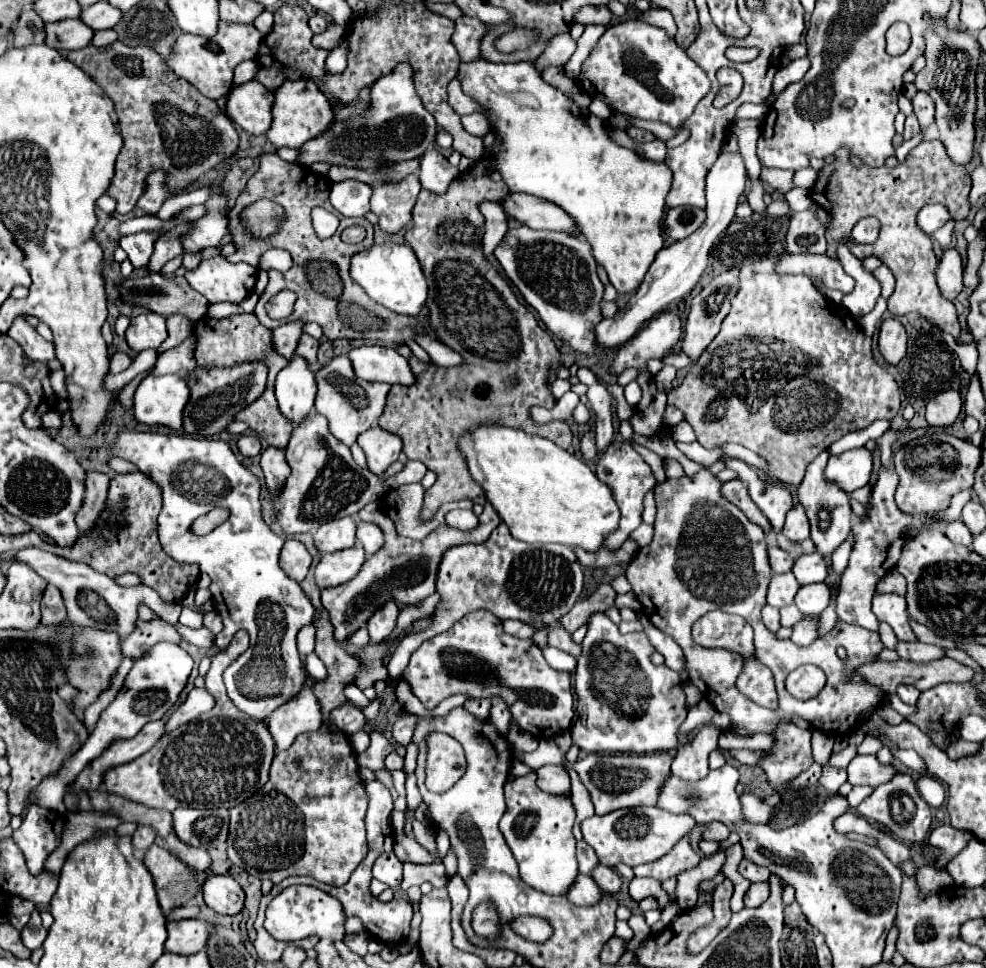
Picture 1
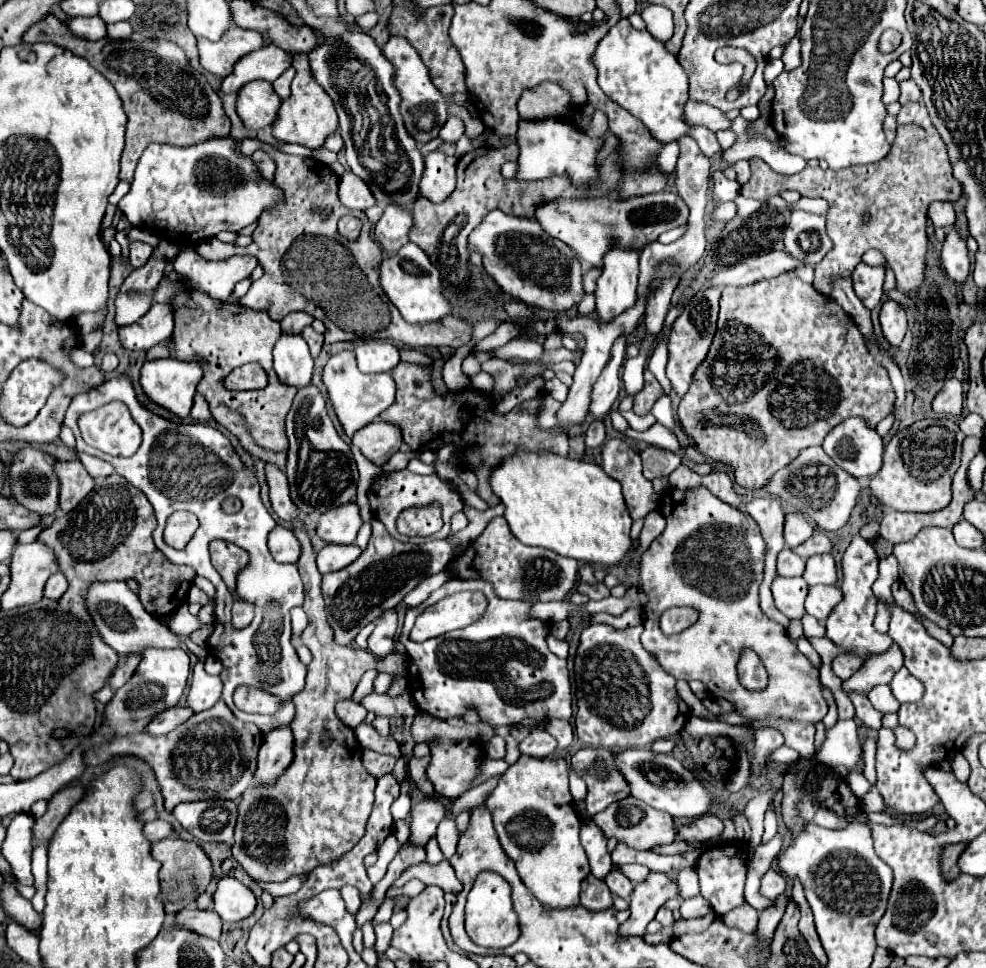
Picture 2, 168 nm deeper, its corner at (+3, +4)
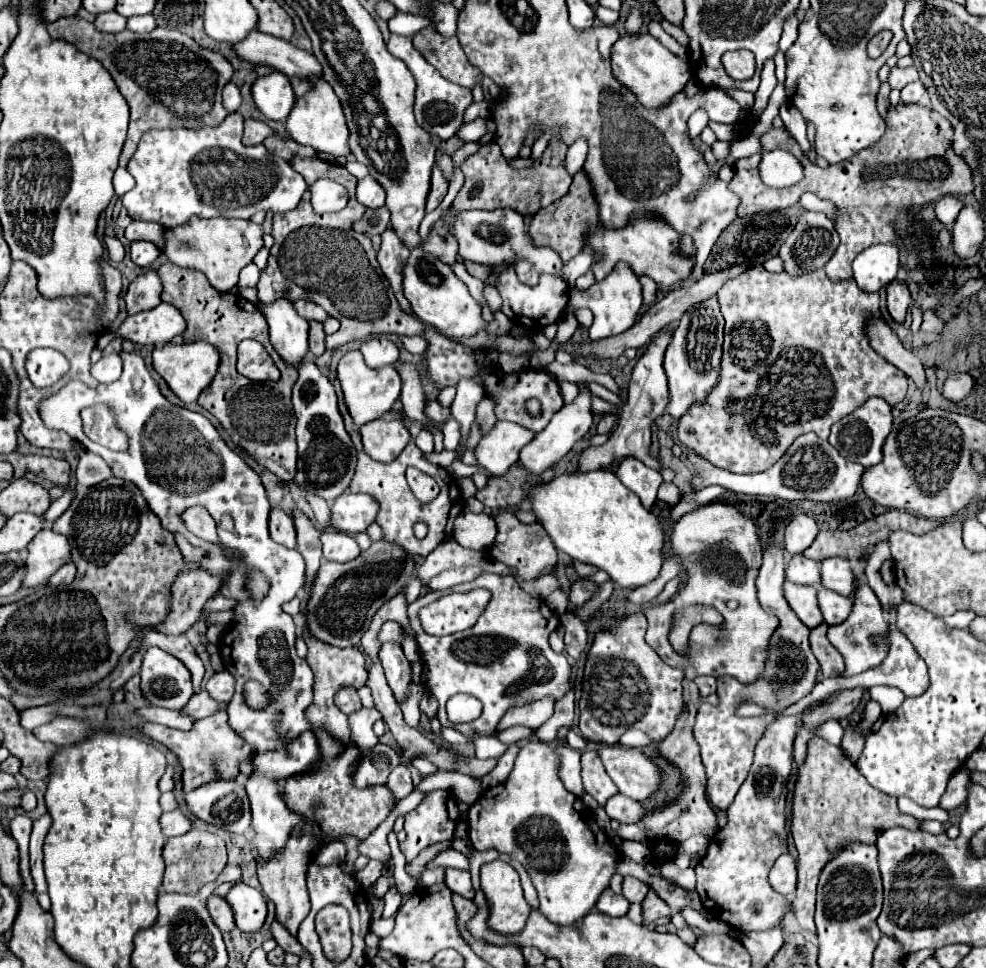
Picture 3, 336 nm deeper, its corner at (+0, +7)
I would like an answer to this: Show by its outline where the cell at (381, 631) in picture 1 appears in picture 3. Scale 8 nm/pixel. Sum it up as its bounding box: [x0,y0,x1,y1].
[379,642,411,702]

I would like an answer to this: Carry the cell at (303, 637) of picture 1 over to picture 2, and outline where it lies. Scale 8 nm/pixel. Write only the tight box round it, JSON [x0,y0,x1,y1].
[290,607,308,637]

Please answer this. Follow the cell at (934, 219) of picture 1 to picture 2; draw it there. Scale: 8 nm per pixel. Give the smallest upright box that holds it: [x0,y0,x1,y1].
[928,201,956,227]

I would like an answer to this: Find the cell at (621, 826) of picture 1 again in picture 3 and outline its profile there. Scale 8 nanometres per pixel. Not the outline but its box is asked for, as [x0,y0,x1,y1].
[605,794,647,824]

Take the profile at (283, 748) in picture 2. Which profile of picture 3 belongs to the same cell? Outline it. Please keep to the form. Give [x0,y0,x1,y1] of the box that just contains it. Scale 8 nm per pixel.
[245,732,319,858]

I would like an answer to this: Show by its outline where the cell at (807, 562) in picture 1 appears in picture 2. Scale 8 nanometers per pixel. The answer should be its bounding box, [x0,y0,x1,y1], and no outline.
[804,555,838,585]

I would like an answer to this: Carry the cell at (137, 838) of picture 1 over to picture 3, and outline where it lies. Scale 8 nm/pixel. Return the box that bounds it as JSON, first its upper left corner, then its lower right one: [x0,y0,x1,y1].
[159,810,191,838]

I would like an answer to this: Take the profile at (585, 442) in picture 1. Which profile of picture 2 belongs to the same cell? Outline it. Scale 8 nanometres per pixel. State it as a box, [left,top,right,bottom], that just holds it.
[586,421,606,449]

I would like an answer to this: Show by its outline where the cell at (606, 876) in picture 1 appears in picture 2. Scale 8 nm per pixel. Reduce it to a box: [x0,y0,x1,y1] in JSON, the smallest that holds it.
[606,869,634,899]

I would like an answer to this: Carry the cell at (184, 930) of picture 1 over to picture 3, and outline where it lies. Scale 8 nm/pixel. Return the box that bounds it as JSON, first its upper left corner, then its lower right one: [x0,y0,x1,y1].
[207,896,235,932]

